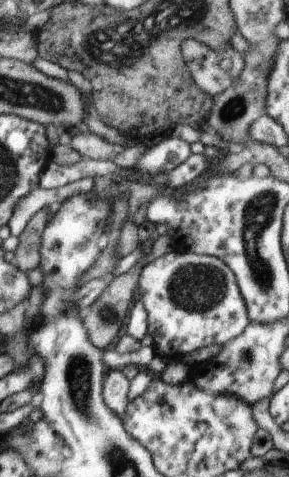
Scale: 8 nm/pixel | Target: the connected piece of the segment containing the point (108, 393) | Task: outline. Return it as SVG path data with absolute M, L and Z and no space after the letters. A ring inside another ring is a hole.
M113 369L105 376L102 396L105 405L121 422L125 417L129 401L130 381L118 370Z

